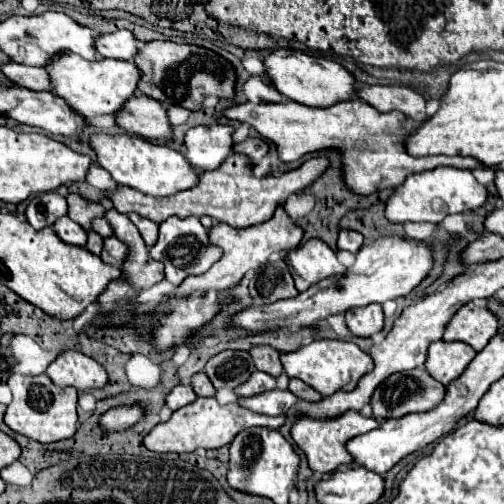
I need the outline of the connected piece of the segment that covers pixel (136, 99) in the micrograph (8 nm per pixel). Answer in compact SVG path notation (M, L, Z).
M133 94L117 112L115 122L125 132L141 138L171 138L171 124L167 120L161 102L145 96Z

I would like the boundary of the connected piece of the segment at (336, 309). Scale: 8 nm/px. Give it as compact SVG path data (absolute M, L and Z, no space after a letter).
M379 236L357 252L353 266L349 266L343 274L325 278L313 284L309 290L297 294L295 298L247 308L233 316L233 324L247 330L273 330L273 328L295 330L301 326L309 326L317 320L323 320L327 316L347 312L357 306L397 300L407 296L413 288L417 288L423 282L423 278L429 276L433 264L435 264L433 250L427 242L403 236Z

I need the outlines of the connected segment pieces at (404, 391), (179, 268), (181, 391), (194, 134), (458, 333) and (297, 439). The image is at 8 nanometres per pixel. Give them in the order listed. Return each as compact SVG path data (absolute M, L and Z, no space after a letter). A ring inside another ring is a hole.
M415 368L409 372L397 372L389 376L371 396L373 416L375 418L401 418L411 412L427 412L435 408L441 398L445 396L445 386L437 380L433 380L425 368Z
M189 216L183 220L181 218L169 218L163 224L159 224L159 240L149 250L149 254L153 260L159 260L165 264L165 278L171 284L179 286L187 276L207 272L221 258L223 252L209 242L209 232L207 232L207 228L203 228L199 218Z
M179 384L179 386L175 386L175 388L171 390L171 394L167 396L165 404L169 406L171 412L175 412L175 410L179 410L179 408L191 404L195 398L197 398L197 396L195 396L195 392L193 392L191 386L183 386L183 384Z
M213 124L213 126L195 126L185 132L185 158L195 170L213 170L217 168L231 152L233 126Z
M479 302L463 304L447 322L443 340L465 342L473 350L481 350L497 334L497 318Z
M349 410L349 412L345 412L343 416L339 416L339 418L335 418L335 420L327 420L327 422L317 422L317 420L301 418L301 420L297 420L297 422L293 424L293 428L291 428L291 438L293 438L293 442L305 452L311 470L321 472L321 474L325 474L325 472L331 474L331 472L335 472L339 466L351 464L351 454L349 454L347 448L345 448L347 440L351 440L351 438L355 438L355 436L359 436L359 434L371 432L371 430L375 430L375 428L379 428L379 424L377 424L375 418L365 418L365 416L361 416L359 412Z

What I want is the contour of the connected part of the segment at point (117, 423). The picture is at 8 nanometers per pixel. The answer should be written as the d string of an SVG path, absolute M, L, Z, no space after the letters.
M123 406L123 408L115 408L109 410L101 416L101 426L105 430L125 430L131 428L135 422L139 422L145 416L145 410L141 406Z

